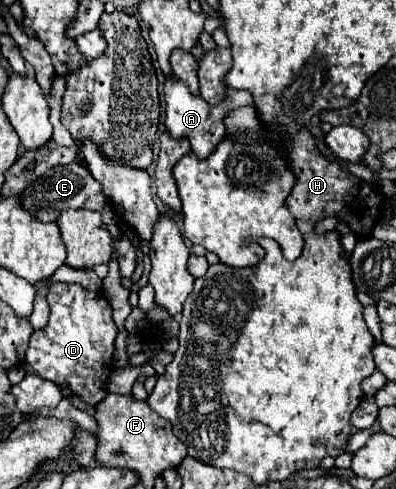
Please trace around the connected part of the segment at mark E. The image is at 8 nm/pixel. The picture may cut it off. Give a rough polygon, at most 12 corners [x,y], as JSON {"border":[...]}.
{"border":[[81,162],[53,166],[19,204],[41,222],[65,208],[113,220],[101,184]]}

